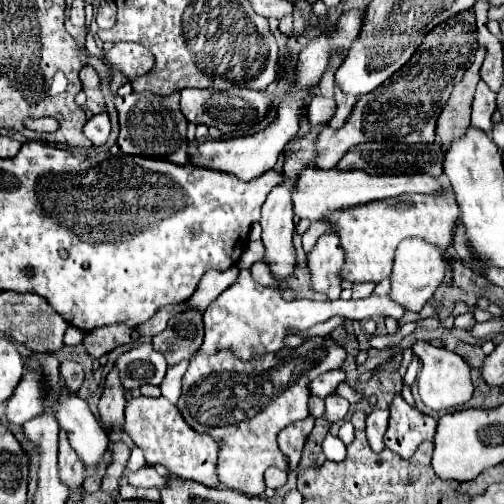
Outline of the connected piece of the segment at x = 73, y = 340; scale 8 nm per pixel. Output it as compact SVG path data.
M68 326L66 336L64 336L64 344L66 346L78 346L78 344L82 344L82 338L84 338L82 330L76 330L74 326Z

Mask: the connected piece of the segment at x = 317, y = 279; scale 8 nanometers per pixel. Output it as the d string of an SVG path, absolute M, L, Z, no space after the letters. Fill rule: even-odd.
M334 230L324 232L316 246L308 252L308 268L312 272L312 288L330 300L340 298L342 278L340 266L344 264L342 246Z

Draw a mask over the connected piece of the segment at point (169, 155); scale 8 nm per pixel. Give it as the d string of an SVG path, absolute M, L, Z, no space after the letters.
M148 92L116 96L116 108L120 116L120 136L118 142L110 148L110 152L160 158L174 164L188 164L188 140L186 140L188 120L182 116L178 100L180 100L178 92L174 92L172 96L156 96Z

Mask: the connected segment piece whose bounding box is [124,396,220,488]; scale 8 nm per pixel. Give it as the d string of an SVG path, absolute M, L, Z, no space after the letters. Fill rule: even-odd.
M138 396L130 400L126 404L124 430L134 440L134 444L144 450L148 464L162 464L168 472L178 474L186 480L200 482L204 486L212 486L212 488L220 486L220 480L216 478L216 462L218 462L220 444L214 442L214 438L210 438L208 434L190 430L188 422L184 422L182 414L166 398Z

